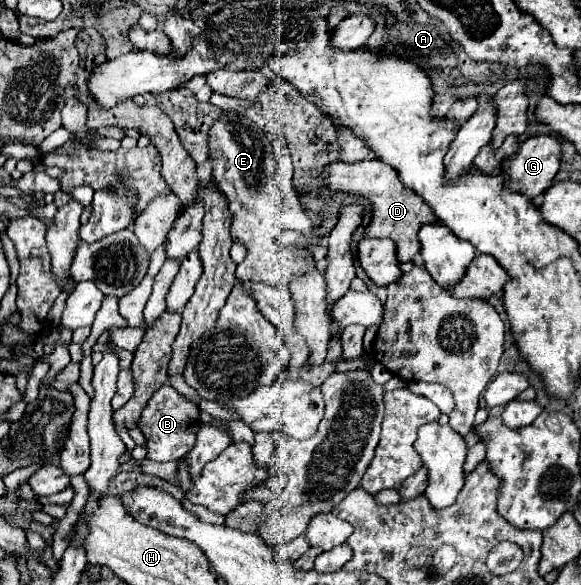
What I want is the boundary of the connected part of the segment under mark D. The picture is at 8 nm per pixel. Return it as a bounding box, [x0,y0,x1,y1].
[318,160,436,262]

